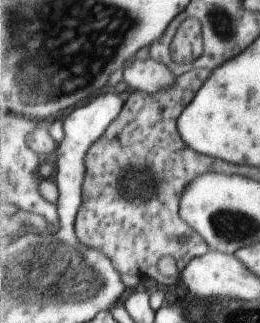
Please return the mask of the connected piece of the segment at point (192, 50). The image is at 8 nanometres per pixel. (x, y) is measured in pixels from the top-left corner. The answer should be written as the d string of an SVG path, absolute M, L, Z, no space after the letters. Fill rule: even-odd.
M199 18L185 20L173 38L171 58L178 64L188 64L196 60L206 49L203 36L203 22Z

